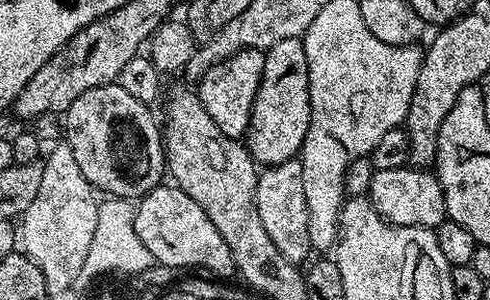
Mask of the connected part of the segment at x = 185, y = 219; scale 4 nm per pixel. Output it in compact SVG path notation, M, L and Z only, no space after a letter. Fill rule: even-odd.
M160 183L156 189L138 198L135 226L141 243L149 247L149 255L153 255L158 264L180 271L206 271L215 279L236 276L233 251L229 251L229 243L221 239L221 231L213 227L213 219L209 219L209 215L174 184Z

